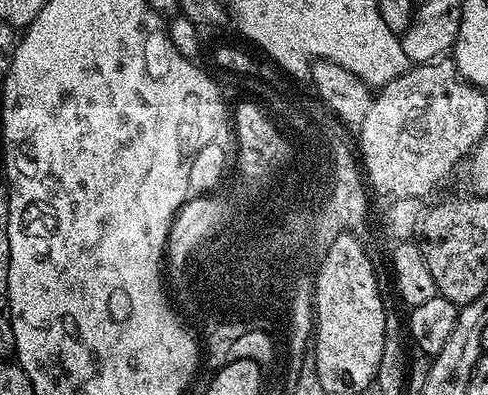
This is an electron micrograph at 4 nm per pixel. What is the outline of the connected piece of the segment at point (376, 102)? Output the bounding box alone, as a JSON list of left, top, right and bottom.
[361,59,472,200]

